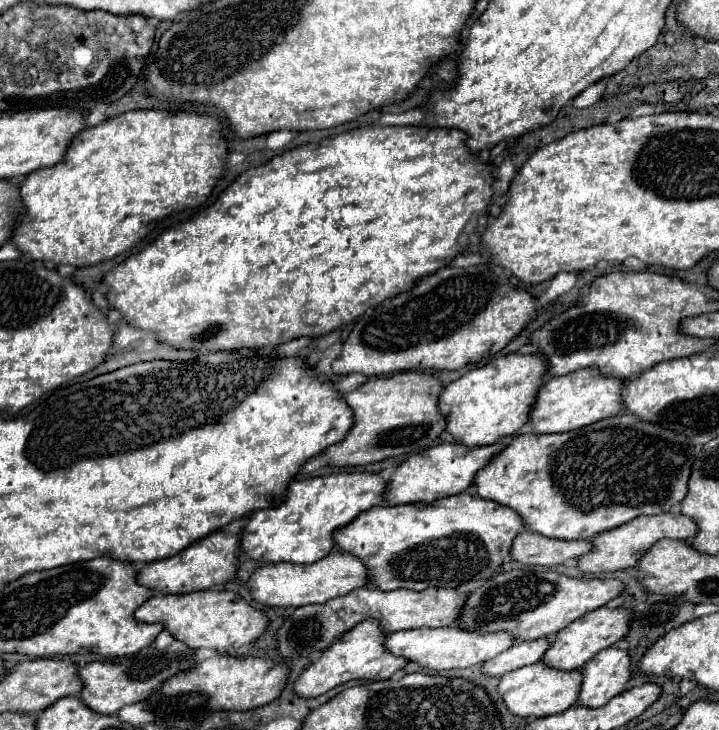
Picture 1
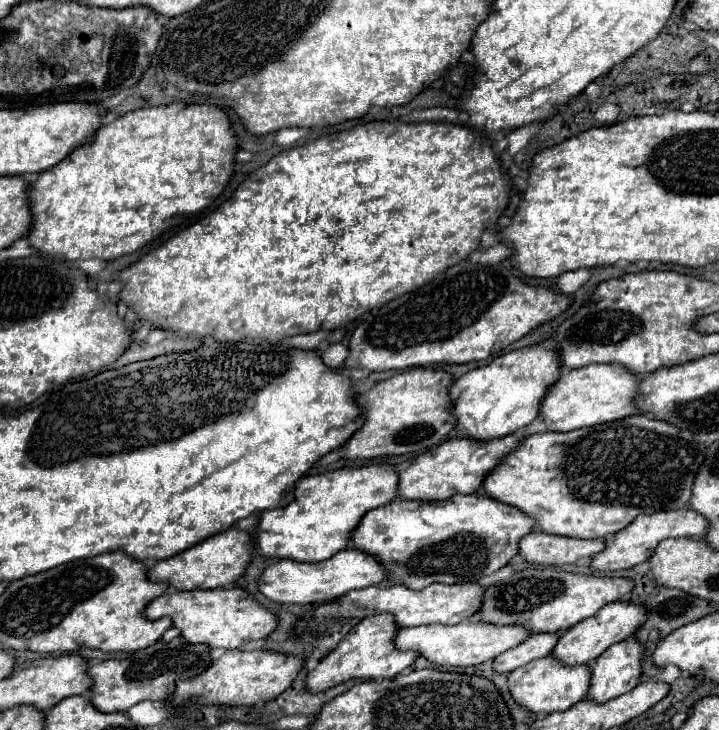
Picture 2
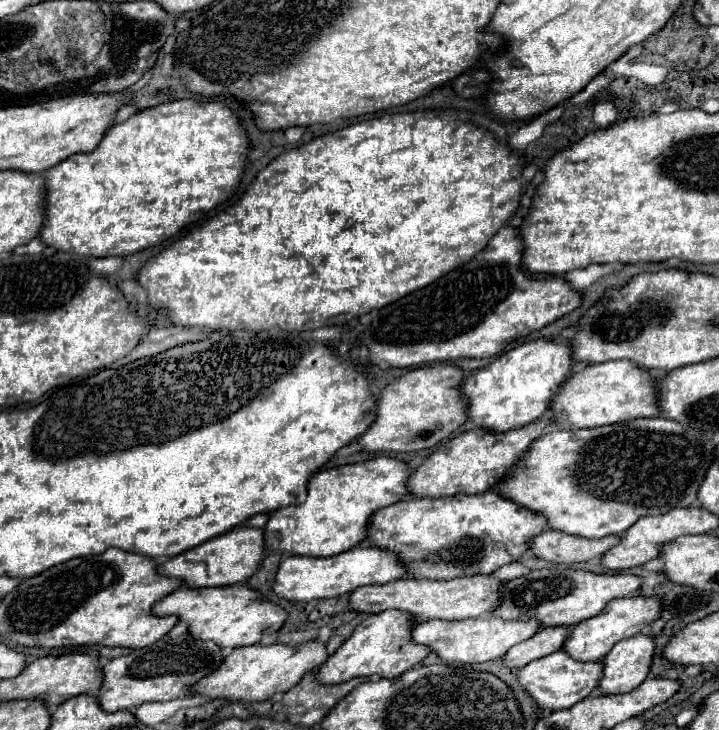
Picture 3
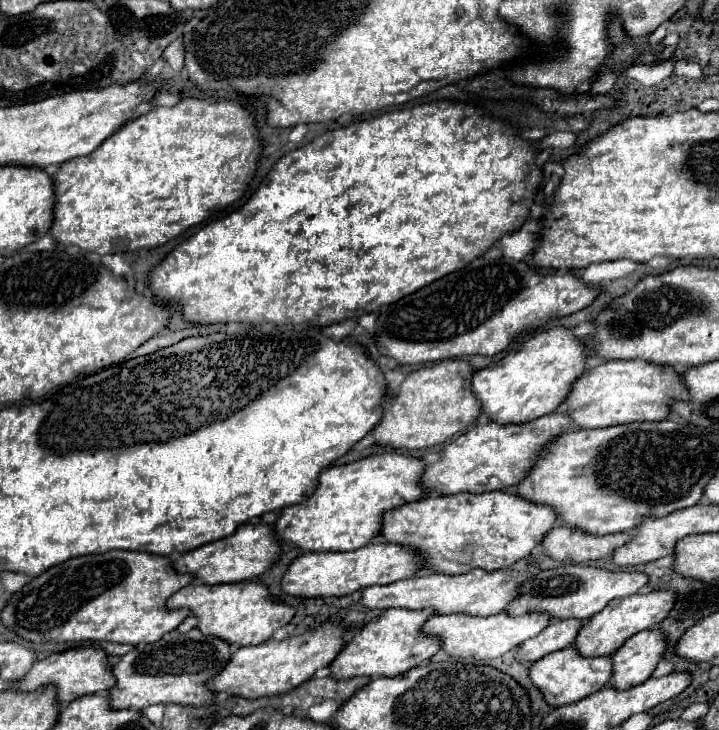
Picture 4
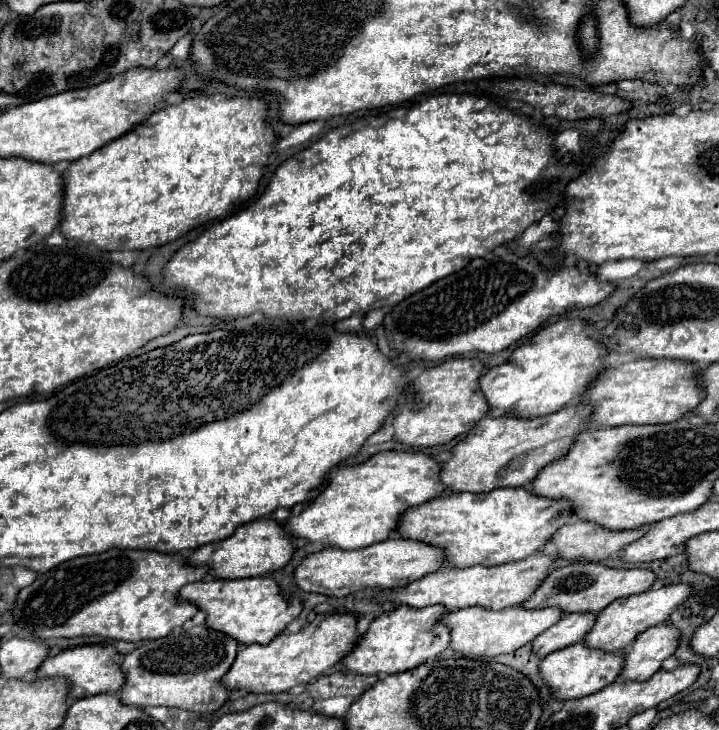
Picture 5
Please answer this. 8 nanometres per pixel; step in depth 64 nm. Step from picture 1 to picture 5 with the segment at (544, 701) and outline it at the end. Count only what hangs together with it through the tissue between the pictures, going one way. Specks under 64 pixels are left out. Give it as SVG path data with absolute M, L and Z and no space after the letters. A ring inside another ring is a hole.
M578 642L578 644L556 650L556 652L548 654L546 658L542 658L540 674L542 674L544 682L550 684L556 698L574 700L574 698L594 694L594 692L606 688L608 684L612 684L620 676L622 666L624 666L624 652L616 652L616 654L604 652L604 650L588 648L584 642Z

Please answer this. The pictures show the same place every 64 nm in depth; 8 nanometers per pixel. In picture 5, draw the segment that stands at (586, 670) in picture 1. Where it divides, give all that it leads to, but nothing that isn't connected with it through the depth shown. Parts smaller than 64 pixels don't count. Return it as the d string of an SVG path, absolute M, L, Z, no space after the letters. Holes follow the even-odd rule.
M670 624L648 628L626 652L626 664L620 674L620 680L642 682L652 678L660 670L662 662L676 652L678 642L680 630Z

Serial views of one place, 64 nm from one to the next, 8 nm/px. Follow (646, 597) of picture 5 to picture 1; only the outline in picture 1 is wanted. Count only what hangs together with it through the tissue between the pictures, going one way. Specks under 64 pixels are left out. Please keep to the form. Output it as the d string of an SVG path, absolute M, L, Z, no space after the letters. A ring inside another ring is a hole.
M602 606L602 608L582 616L580 620L574 620L564 630L560 630L556 634L556 638L552 640L548 652L544 654L542 662L552 666L552 668L558 668L558 670L578 670L588 660L592 660L600 650L604 650L604 648L612 646L614 642L622 640L628 634L630 618L632 618L632 612L628 612L628 608L624 608L624 606L616 606L616 608Z

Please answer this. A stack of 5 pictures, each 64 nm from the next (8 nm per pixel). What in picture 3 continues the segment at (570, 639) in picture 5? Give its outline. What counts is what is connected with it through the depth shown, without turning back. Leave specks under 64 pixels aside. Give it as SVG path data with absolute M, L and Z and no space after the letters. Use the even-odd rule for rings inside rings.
M568 626L540 628L532 638L512 646L504 656L504 664L510 668L522 668L532 660L544 658L556 650L562 650L568 634L570 634Z

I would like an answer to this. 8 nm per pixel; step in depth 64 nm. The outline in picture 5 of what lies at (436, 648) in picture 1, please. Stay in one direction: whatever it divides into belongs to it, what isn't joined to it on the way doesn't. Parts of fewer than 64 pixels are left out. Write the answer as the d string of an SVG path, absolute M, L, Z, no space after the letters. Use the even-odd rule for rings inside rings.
M522 604L504 608L502 612L492 612L490 608L464 608L450 612L442 618L442 622L450 628L452 642L450 648L462 656L498 656L514 652L526 644L530 644L538 634L548 630L562 618L558 608L540 608L528 610Z

